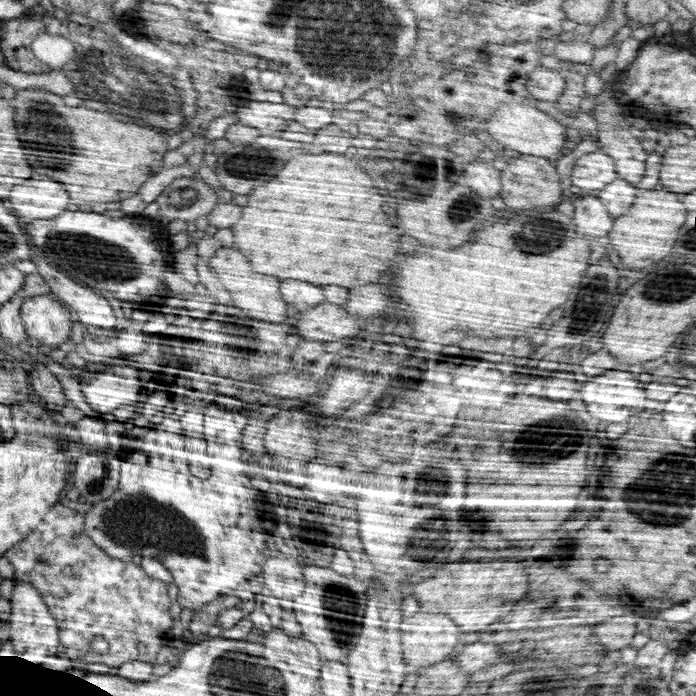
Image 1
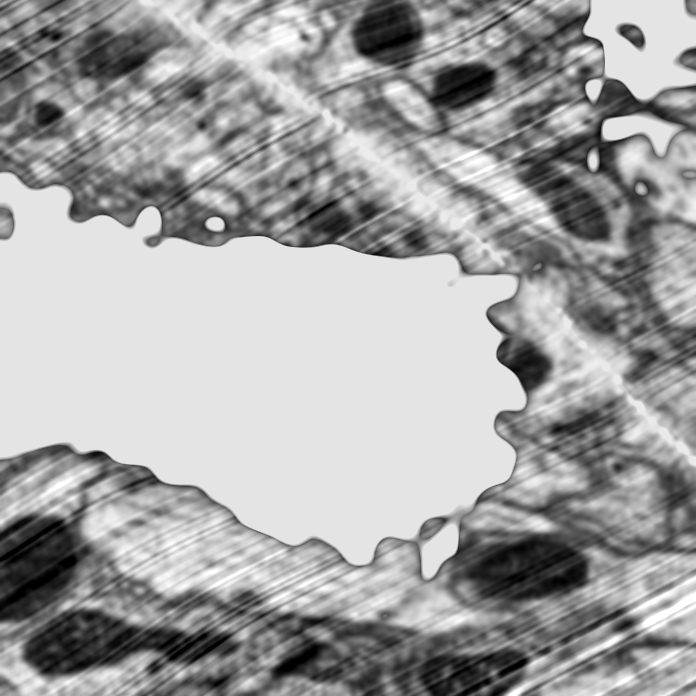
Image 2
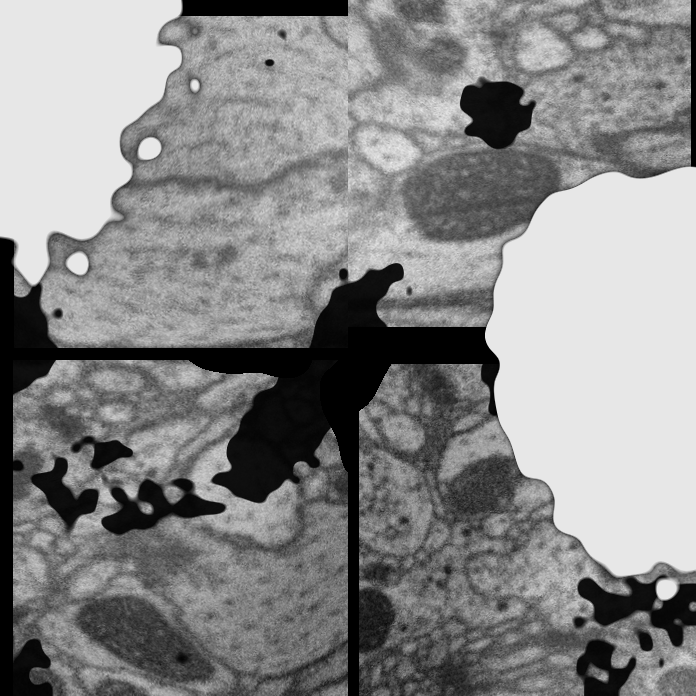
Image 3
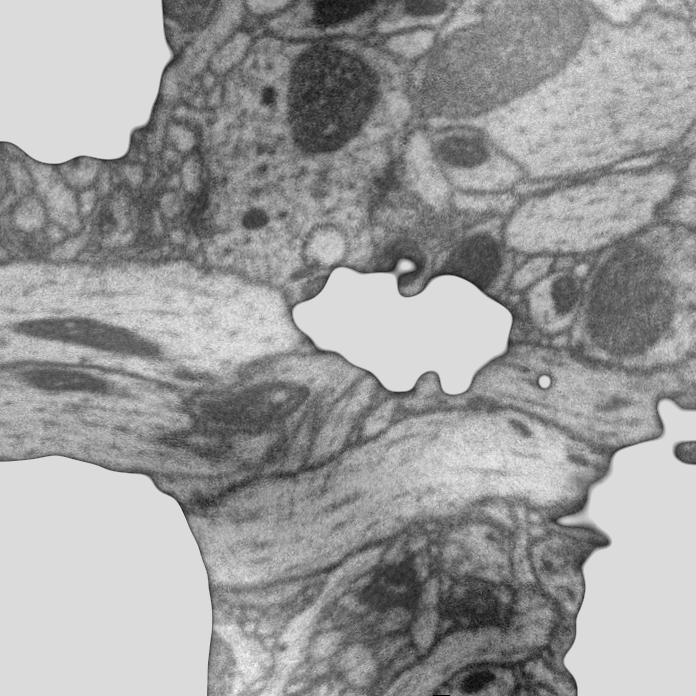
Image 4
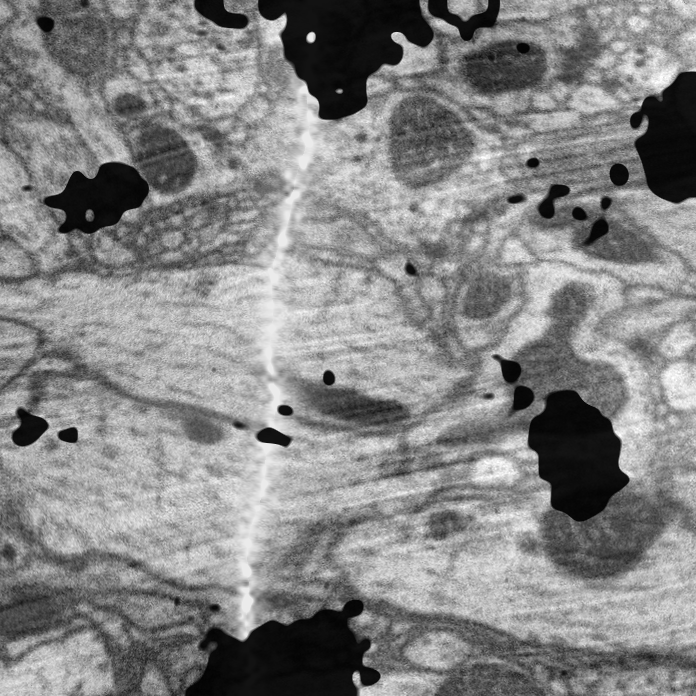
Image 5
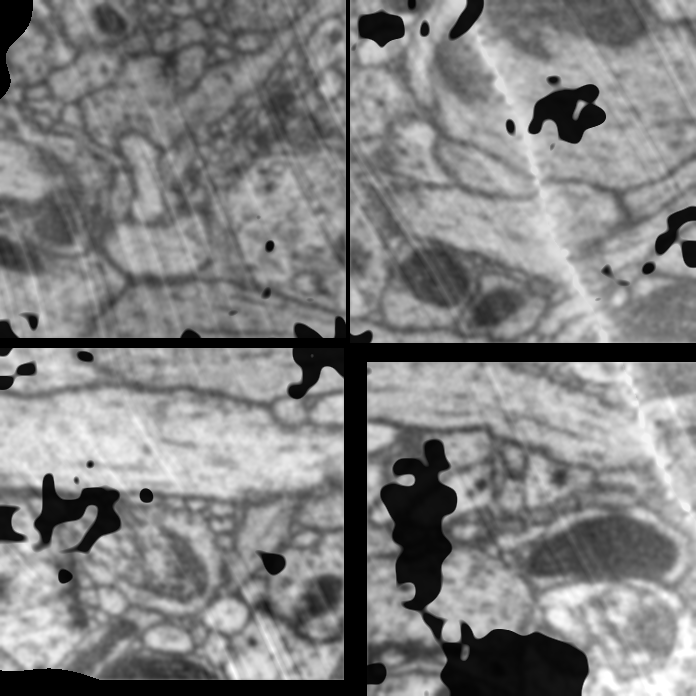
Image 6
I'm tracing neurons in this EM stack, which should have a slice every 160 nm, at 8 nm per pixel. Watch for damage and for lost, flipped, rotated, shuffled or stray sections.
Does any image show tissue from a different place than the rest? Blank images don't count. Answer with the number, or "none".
1

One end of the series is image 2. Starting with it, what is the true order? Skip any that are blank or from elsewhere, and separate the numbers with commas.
2, 3, 5, 4, 6

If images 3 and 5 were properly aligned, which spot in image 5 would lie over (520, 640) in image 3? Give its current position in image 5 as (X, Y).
(324, 198)

